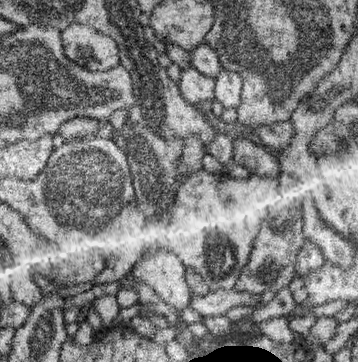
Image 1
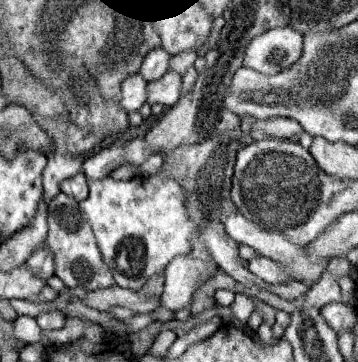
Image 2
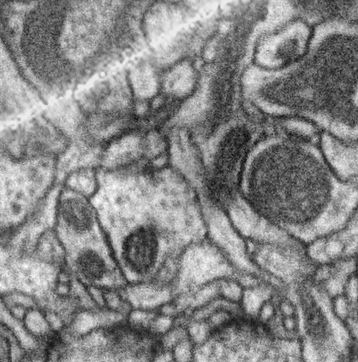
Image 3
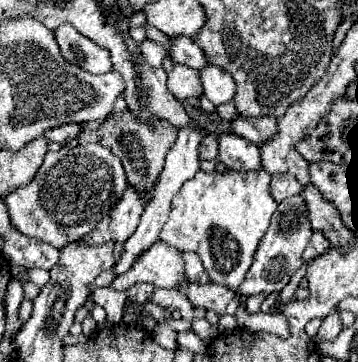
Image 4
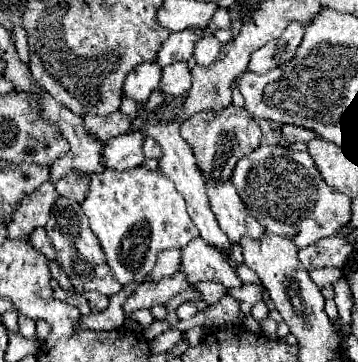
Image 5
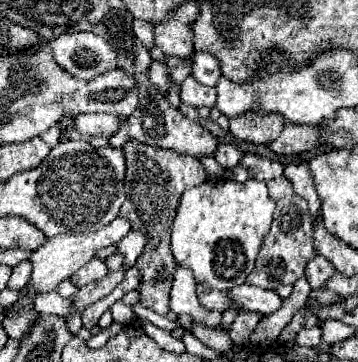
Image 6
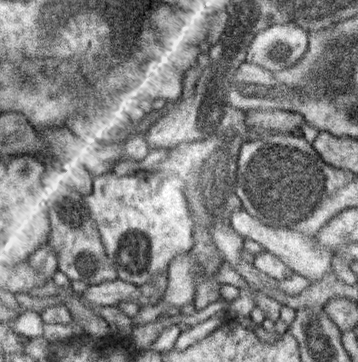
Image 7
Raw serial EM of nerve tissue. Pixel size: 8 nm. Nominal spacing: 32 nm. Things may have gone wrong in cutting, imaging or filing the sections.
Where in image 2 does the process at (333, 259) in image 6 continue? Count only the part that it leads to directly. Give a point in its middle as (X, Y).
(13, 252)

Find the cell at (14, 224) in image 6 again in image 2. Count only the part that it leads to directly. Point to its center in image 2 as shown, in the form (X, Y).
(350, 231)

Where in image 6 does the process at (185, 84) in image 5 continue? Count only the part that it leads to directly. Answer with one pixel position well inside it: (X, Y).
(191, 93)

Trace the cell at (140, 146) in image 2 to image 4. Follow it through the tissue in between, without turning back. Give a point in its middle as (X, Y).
(208, 149)

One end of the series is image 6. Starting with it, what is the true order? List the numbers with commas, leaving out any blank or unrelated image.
6, 7, 2, 1, 3, 4, 5

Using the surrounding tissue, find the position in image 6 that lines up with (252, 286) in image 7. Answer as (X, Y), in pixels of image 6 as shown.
(109, 291)

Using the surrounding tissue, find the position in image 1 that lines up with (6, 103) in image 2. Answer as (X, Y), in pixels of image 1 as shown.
(357, 102)

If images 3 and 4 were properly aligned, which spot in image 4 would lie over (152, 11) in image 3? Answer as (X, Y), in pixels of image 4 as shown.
(197, 5)

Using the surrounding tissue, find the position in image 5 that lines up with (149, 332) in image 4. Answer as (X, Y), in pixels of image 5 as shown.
(208, 332)

